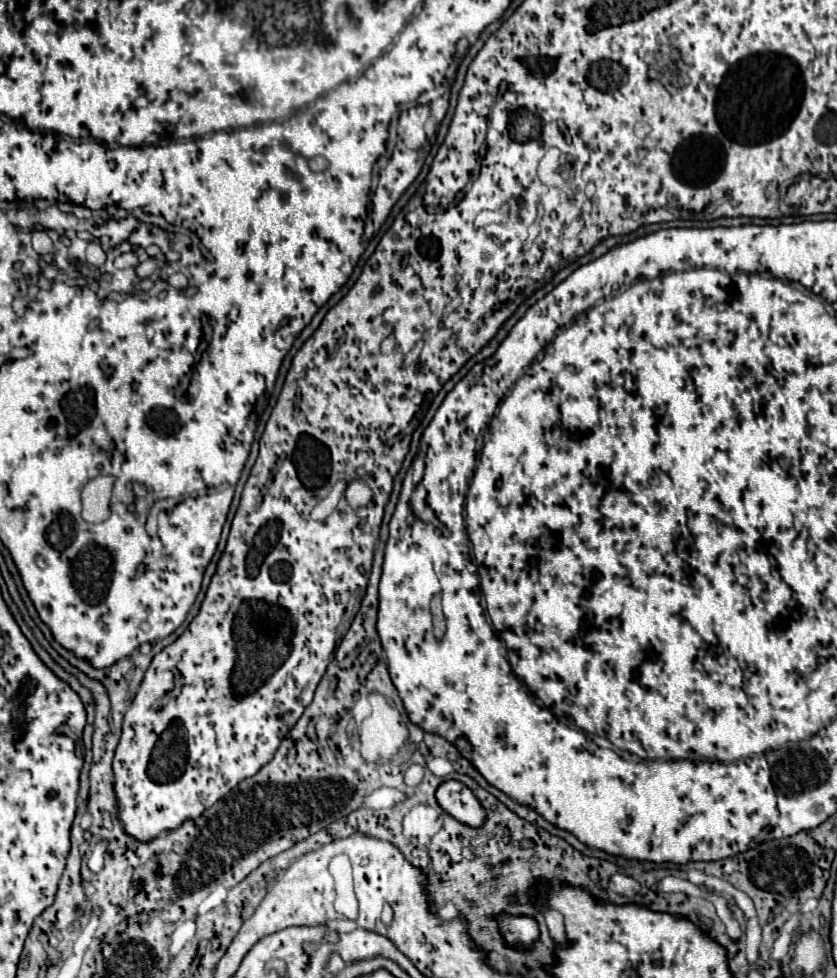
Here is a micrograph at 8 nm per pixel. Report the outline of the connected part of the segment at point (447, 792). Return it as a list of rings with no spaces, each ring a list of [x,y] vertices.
[[[442,781],[436,789],[436,801],[448,815],[460,823],[466,823],[468,827],[482,827],[486,821],[484,807],[476,795],[460,781]]]

